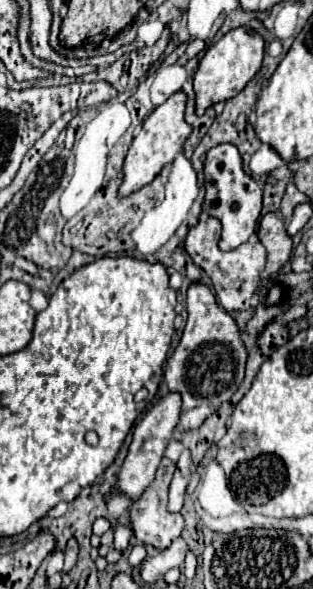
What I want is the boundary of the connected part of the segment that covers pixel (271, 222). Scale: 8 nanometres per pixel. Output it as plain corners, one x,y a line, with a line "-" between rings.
269,212
261,218
257,236
259,236
261,244
267,248
267,264
265,264
263,274
269,276
269,274
277,272
291,258
293,242
285,230
283,218
275,212

